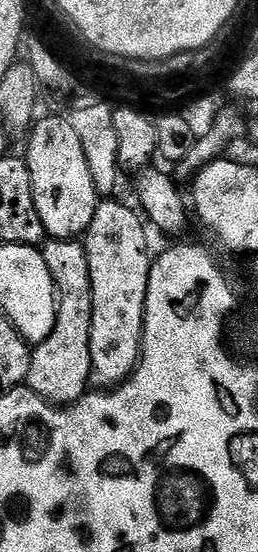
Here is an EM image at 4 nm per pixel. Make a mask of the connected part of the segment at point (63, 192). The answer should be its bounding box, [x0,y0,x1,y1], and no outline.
[26,116,98,241]

